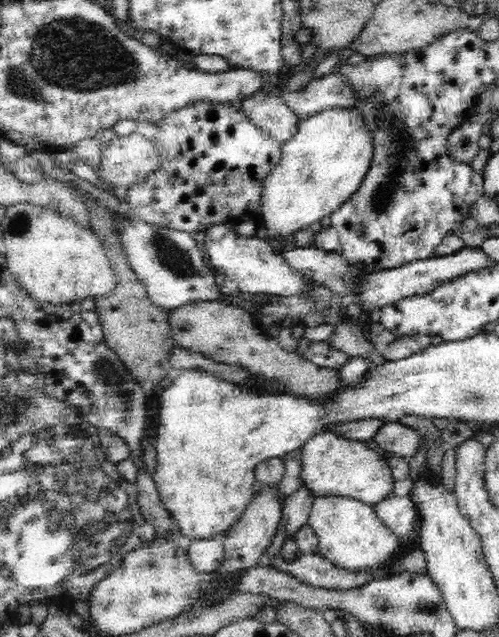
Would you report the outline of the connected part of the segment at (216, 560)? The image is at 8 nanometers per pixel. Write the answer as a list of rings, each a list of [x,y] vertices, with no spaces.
[[[221,536],[198,539],[187,550],[190,564],[202,573],[215,573],[224,560],[224,539]]]

